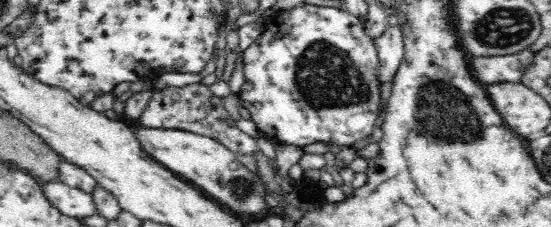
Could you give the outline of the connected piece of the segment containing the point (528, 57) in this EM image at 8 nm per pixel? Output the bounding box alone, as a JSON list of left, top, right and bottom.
[472,48,535,83]

